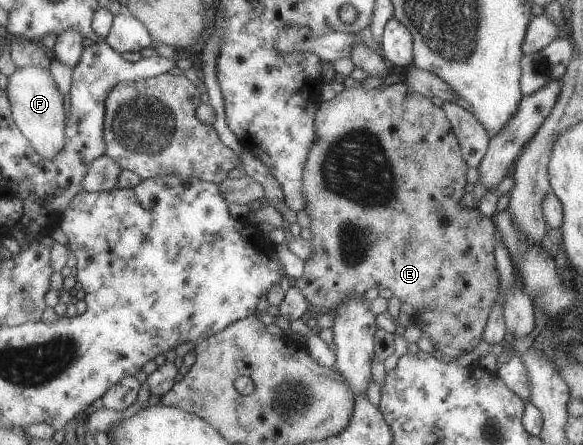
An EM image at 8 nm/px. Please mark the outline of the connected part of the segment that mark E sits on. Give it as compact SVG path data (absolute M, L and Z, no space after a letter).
M402 81L399 84L393 85L383 85L378 88L367 89L362 86L359 88L345 88L342 93L336 94L333 100L328 101L319 101L319 106L315 111L315 130L316 130L316 139L314 140L312 149L308 154L308 159L305 165L305 170L303 173L303 186L306 200L306 207L304 211L308 212L308 215L311 217L311 224L309 228L313 233L313 238L310 239L313 245L312 257L305 263L305 270L301 278L297 279L296 287L304 294L304 297L317 307L318 310L322 313L330 313L333 316L335 315L336 308L343 302L343 299L348 294L362 294L370 289L371 287L377 287L378 289L388 288L392 290L392 293L401 301L401 303L408 303L413 307L413 321L418 323L423 329L424 336L432 341L433 346L436 350L441 351L444 355L448 355L454 361L460 355L470 353L470 351L476 351L478 344L482 341L482 336L490 315L492 308L498 303L498 297L501 293L499 273L496 269L496 260L494 259L494 247L496 247L496 231L495 223L492 222L491 218L487 218L480 213L478 208L467 208L462 205L462 196L465 194L464 186L466 185L466 173L468 173L469 165L466 163L466 160L463 158L461 147L459 141L457 140L456 134L453 132L450 120L445 114L445 111L441 107L437 107L432 103L430 98L427 98L425 95L410 89L410 86Z

